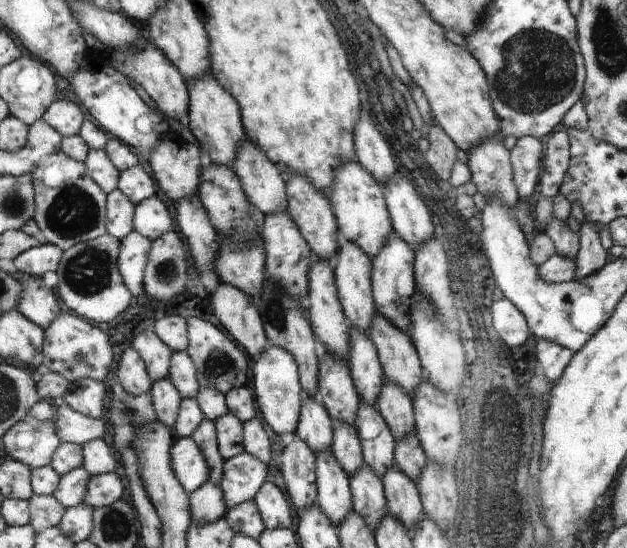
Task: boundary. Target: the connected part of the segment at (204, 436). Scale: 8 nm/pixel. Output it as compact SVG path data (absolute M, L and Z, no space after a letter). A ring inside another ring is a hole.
M205 417L190 438L199 444L210 466L209 481L218 484L222 480L222 465L224 460L218 448L218 434L215 421L208 420Z

